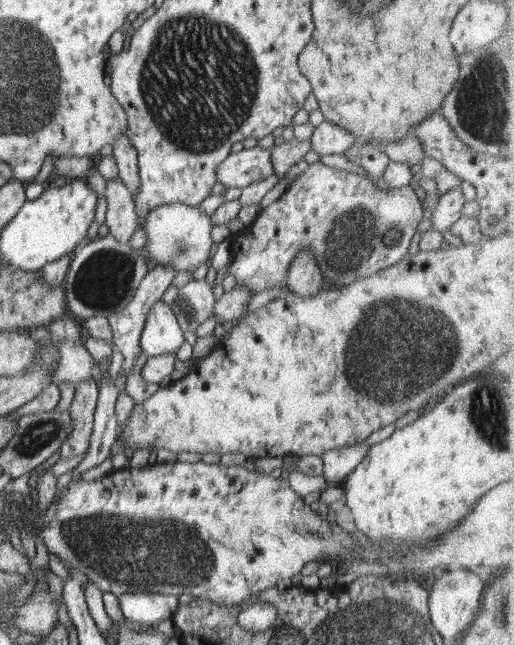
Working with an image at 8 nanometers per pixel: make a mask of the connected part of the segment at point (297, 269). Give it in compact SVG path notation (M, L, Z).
M301 250L291 262L286 289L298 296L314 296L322 289L323 276L311 250Z

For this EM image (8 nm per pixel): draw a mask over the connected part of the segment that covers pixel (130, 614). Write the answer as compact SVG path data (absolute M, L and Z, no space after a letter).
M124 592L118 595L120 612L130 624L155 629L160 622L173 621L178 596L160 592Z

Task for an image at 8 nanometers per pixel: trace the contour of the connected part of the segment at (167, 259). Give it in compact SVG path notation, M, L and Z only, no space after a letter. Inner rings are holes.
M172 202L153 208L143 222L143 229L147 236L146 246L143 253L154 264L163 264L169 268L175 268L177 272L190 272L191 276L198 266L209 262L209 255L213 244L210 230L212 227L211 217L198 207L191 207L182 202Z

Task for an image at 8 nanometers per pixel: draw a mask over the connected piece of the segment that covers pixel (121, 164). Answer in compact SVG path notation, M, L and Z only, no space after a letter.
M120 135L120 139L114 143L113 148L113 157L117 162L119 178L121 178L134 198L139 193L141 187L135 149L132 147L127 135Z

